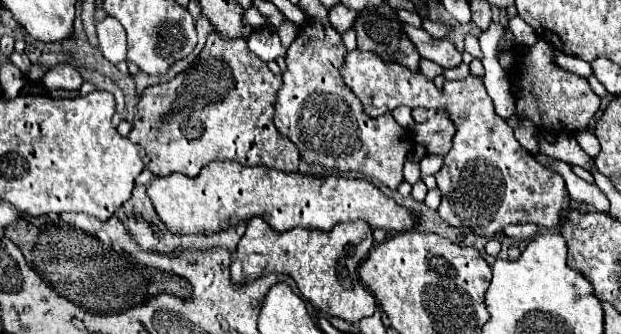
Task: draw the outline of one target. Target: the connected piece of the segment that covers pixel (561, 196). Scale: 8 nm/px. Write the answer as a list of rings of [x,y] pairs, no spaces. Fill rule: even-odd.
[[[353,50],[345,58],[343,80],[361,100],[369,116],[381,116],[397,106],[421,106],[427,110],[449,112],[457,126],[457,134],[453,148],[445,156],[443,168],[435,178],[443,192],[439,216],[451,226],[465,234],[473,232],[477,236],[491,238],[509,224],[533,222],[547,230],[561,224],[561,210],[569,208],[565,180],[537,162],[537,158],[517,142],[513,128],[495,116],[493,102],[485,92],[481,78],[469,74],[465,80],[447,80],[439,92],[421,72],[407,72],[401,64],[385,64],[373,52]]]

